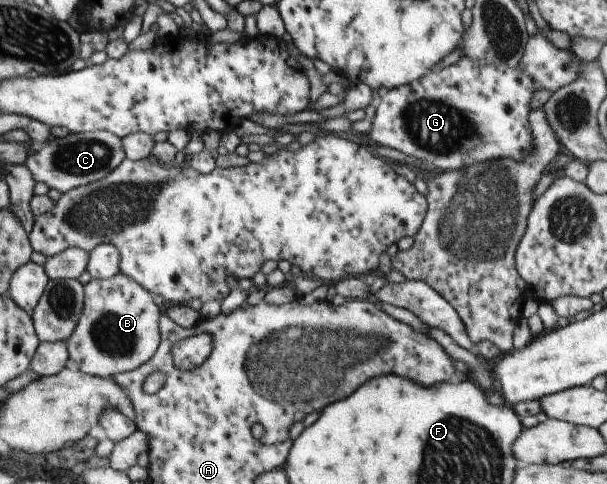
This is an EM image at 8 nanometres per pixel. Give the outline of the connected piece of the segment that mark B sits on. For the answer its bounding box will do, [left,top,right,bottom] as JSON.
[65,273,159,378]

